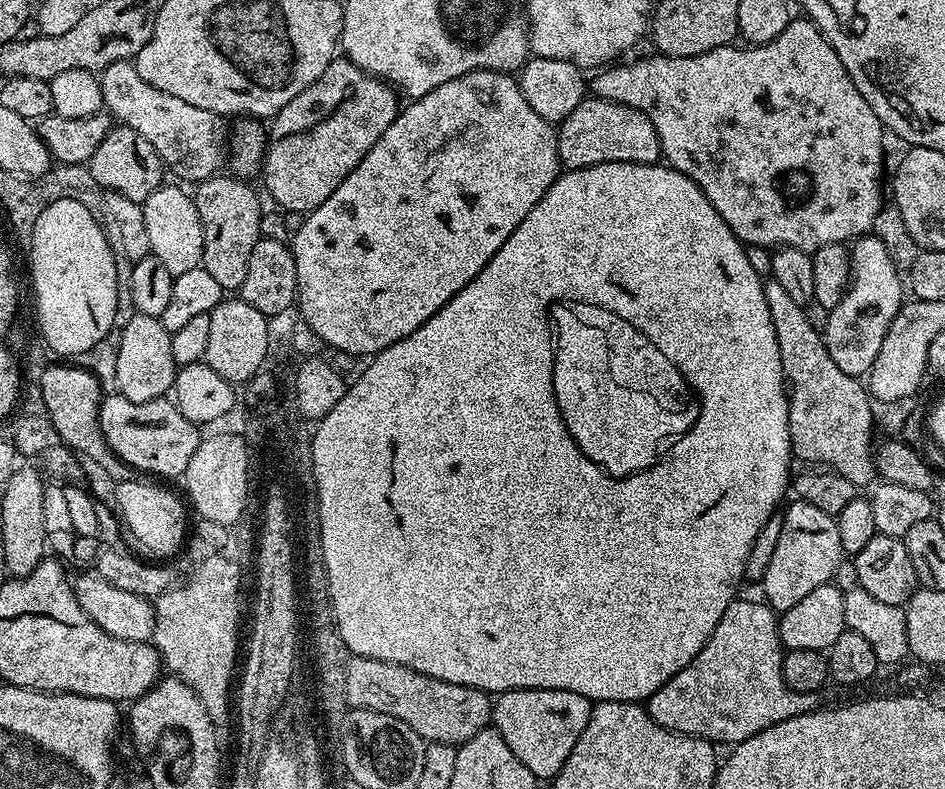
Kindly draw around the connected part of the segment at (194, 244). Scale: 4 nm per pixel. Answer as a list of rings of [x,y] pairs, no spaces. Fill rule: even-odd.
[[[171,182],[165,183],[142,205],[146,218],[146,235],[150,237],[150,253],[163,262],[170,274],[186,274],[186,270],[194,270],[202,265],[202,218],[198,218],[196,201]]]

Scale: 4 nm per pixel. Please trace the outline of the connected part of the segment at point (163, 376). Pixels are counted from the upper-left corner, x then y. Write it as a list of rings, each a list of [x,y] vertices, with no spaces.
[[[134,315],[130,322],[120,328],[121,342],[116,345],[118,354],[119,395],[130,398],[130,402],[150,402],[167,397],[176,383],[178,365],[170,350],[172,333],[166,331],[155,316]]]

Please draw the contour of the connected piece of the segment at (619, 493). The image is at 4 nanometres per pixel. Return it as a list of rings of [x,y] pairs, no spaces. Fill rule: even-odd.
[[[602,162],[602,163],[601,163],[601,164],[599,164],[599,165],[598,165],[598,166],[586,166],[586,167],[585,167],[585,168],[570,168],[570,169],[567,169],[567,170],[564,170],[564,171],[561,171],[561,173],[560,173],[560,175],[559,175],[559,176],[557,176],[557,177],[556,177],[556,181],[554,181],[554,183],[553,183],[553,184],[552,184],[552,185],[551,185],[551,186],[550,186],[550,190],[546,190],[546,194],[542,194],[542,198],[541,198],[541,199],[540,199],[540,201],[539,201],[539,202],[538,202],[538,206],[534,206],[534,210],[530,210],[530,214],[526,214],[526,218],[522,218],[522,226],[518,226],[518,230],[514,230],[514,234],[510,234],[510,238],[506,238],[506,242],[502,242],[502,246],[501,246],[501,247],[500,247],[500,249],[499,249],[499,250],[498,250],[498,254],[494,254],[494,258],[490,258],[490,262],[486,262],[486,266],[485,266],[485,267],[484,267],[484,269],[483,269],[483,270],[481,270],[481,271],[480,271],[480,272],[479,272],[479,273],[478,273],[478,275],[477,275],[477,276],[476,276],[476,277],[474,277],[474,278],[473,278],[473,279],[472,279],[472,281],[470,281],[470,282],[469,282],[469,284],[467,284],[467,285],[466,285],[466,286],[462,286],[462,290],[458,290],[458,294],[454,294],[454,295],[453,295],[453,296],[452,296],[452,297],[451,297],[451,298],[450,298],[450,302],[446,302],[446,306],[442,306],[442,310],[438,310],[438,311],[437,311],[437,312],[435,312],[435,313],[434,313],[434,314],[433,314],[433,315],[432,315],[432,317],[431,317],[431,318],[429,318],[429,320],[427,320],[427,321],[426,321],[426,322],[422,322],[422,326],[418,326],[418,330],[414,330],[414,334],[410,334],[410,335],[409,335],[409,336],[407,336],[407,337],[406,337],[406,338],[402,338],[402,339],[401,339],[401,340],[399,340],[399,341],[398,341],[398,342],[394,342],[394,346],[386,346],[386,350],[382,350],[382,351],[381,351],[381,352],[378,352],[378,353],[376,353],[376,355],[375,355],[375,356],[373,356],[373,357],[371,357],[371,359],[369,359],[369,360],[368,360],[368,361],[367,361],[367,363],[365,363],[365,365],[364,365],[364,373],[363,373],[363,374],[362,374],[362,375],[360,375],[360,377],[358,377],[358,379],[356,379],[356,380],[354,380],[354,381],[351,381],[351,383],[349,383],[349,384],[348,384],[348,385],[347,385],[347,388],[346,388],[346,391],[345,391],[345,393],[344,393],[344,399],[343,399],[343,400],[340,400],[340,401],[339,401],[339,402],[338,402],[338,406],[334,406],[334,410],[330,410],[330,414],[326,414],[326,415],[325,415],[325,416],[324,416],[324,417],[323,417],[323,418],[322,418],[322,419],[321,419],[321,420],[319,420],[319,421],[318,421],[318,426],[317,426],[317,433],[316,433],[316,434],[315,434],[315,436],[314,436],[314,440],[313,440],[313,478],[314,478],[314,480],[315,480],[315,489],[314,489],[314,491],[315,491],[315,492],[316,492],[316,494],[317,494],[317,502],[318,502],[318,505],[319,505],[319,508],[320,508],[320,529],[319,529],[319,538],[320,538],[320,550],[321,550],[321,554],[322,554],[322,556],[323,556],[323,566],[324,566],[324,569],[325,569],[325,571],[326,571],[326,572],[327,572],[327,576],[328,576],[328,586],[329,586],[329,595],[330,595],[330,596],[331,596],[331,605],[332,605],[332,614],[333,614],[333,615],[335,615],[335,616],[336,616],[336,620],[337,620],[337,626],[338,626],[338,630],[340,630],[340,631],[341,631],[341,634],[342,634],[342,638],[344,638],[344,639],[345,639],[345,642],[346,642],[346,646],[348,646],[348,647],[349,647],[349,650],[350,650],[350,652],[351,652],[351,655],[353,655],[353,656],[369,656],[369,657],[370,657],[370,658],[378,658],[378,659],[379,659],[379,660],[385,660],[385,661],[386,661],[386,662],[394,662],[394,663],[395,663],[395,664],[401,664],[401,665],[402,665],[402,666],[410,666],[410,667],[411,667],[411,668],[413,668],[413,669],[414,669],[414,670],[418,670],[418,671],[419,671],[419,672],[421,672],[421,673],[422,673],[422,674],[426,674],[426,675],[427,675],[427,676],[429,676],[429,677],[430,677],[430,678],[438,678],[438,679],[439,679],[439,680],[441,680],[441,681],[442,681],[442,682],[454,682],[454,683],[455,683],[455,684],[457,684],[457,685],[458,685],[458,686],[470,686],[470,687],[471,687],[471,688],[477,688],[477,689],[478,689],[478,690],[482,690],[482,691],[483,691],[483,692],[486,692],[486,693],[489,693],[489,694],[499,694],[499,693],[502,693],[502,692],[509,692],[509,691],[510,691],[510,690],[518,690],[518,689],[519,689],[519,688],[549,688],[549,689],[550,689],[550,690],[570,690],[570,691],[571,691],[571,692],[573,692],[573,693],[574,693],[574,694],[582,694],[582,698],[586,698],[586,699],[587,699],[587,700],[591,700],[591,701],[593,701],[593,702],[599,702],[599,701],[601,701],[601,700],[613,700],[613,701],[614,701],[614,702],[626,702],[626,703],[627,703],[627,704],[631,704],[631,703],[633,703],[633,702],[644,702],[644,701],[647,701],[647,699],[648,699],[648,697],[650,697],[650,696],[652,696],[652,695],[653,695],[653,694],[655,694],[655,692],[657,692],[657,691],[658,691],[658,689],[659,689],[659,688],[661,688],[661,687],[662,687],[662,685],[664,685],[664,684],[665,684],[665,683],[666,683],[666,682],[670,682],[670,678],[674,678],[674,674],[678,674],[678,670],[682,670],[682,669],[683,669],[683,668],[685,668],[685,666],[686,666],[686,665],[688,665],[688,663],[689,663],[689,662],[691,662],[691,660],[693,660],[693,659],[694,659],[694,658],[695,658],[695,656],[697,656],[697,654],[699,654],[699,653],[700,653],[700,651],[701,651],[701,650],[702,650],[702,646],[706,646],[706,642],[707,642],[707,641],[708,641],[708,639],[709,639],[709,638],[710,638],[710,634],[714,634],[714,626],[718,626],[718,622],[719,622],[719,621],[720,621],[720,619],[721,619],[721,618],[722,618],[722,614],[726,614],[726,606],[730,606],[730,602],[731,602],[731,601],[732,601],[732,600],[734,600],[734,599],[737,599],[737,596],[738,596],[738,592],[736,592],[736,587],[738,587],[738,586],[739,586],[739,584],[742,584],[742,581],[743,581],[743,580],[744,580],[744,571],[745,571],[745,570],[746,570],[746,558],[750,558],[750,546],[754,546],[754,538],[758,538],[758,530],[762,530],[762,526],[766,526],[766,522],[767,522],[767,521],[768,521],[768,519],[770,519],[770,517],[772,517],[772,516],[774,516],[774,515],[777,515],[777,512],[778,512],[778,509],[779,509],[779,508],[780,508],[780,507],[781,507],[781,504],[780,504],[780,499],[782,499],[782,498],[783,498],[783,496],[784,496],[784,491],[786,491],[786,490],[787,490],[787,488],[788,488],[788,491],[789,491],[789,488],[790,488],[790,476],[789,476],[789,480],[788,480],[788,471],[790,471],[790,470],[791,470],[791,468],[792,468],[792,464],[793,464],[793,465],[794,465],[794,457],[793,457],[793,454],[792,454],[792,442],[791,442],[791,440],[790,440],[790,422],[789,422],[789,421],[788,421],[788,398],[789,398],[789,393],[788,393],[788,392],[787,392],[787,391],[786,391],[786,381],[785,381],[785,379],[784,379],[784,371],[783,371],[783,370],[782,370],[782,354],[778,354],[778,334],[774,334],[774,322],[772,322],[772,321],[771,321],[771,320],[770,320],[770,306],[766,306],[766,294],[765,294],[765,293],[764,293],[764,284],[763,284],[763,283],[762,283],[762,277],[760,277],[760,275],[758,275],[758,274],[757,274],[757,273],[756,273],[756,271],[755,271],[755,270],[754,270],[754,266],[750,266],[750,262],[749,262],[749,260],[748,260],[748,259],[746,259],[746,247],[745,247],[745,245],[744,245],[744,244],[743,244],[743,243],[742,243],[742,242],[741,242],[741,240],[740,240],[740,239],[738,239],[738,237],[737,237],[737,236],[736,236],[736,235],[734,235],[734,233],[732,233],[732,231],[731,231],[731,230],[730,230],[730,226],[729,226],[729,225],[728,225],[728,224],[727,224],[727,223],[726,223],[726,222],[725,222],[725,220],[724,220],[724,219],[723,219],[723,218],[722,218],[722,214],[718,214],[718,210],[714,210],[714,206],[710,206],[710,198],[706,198],[706,194],[702,194],[702,190],[701,190],[701,189],[700,189],[700,188],[699,188],[699,186],[698,186],[698,185],[697,185],[697,184],[695,184],[695,182],[694,182],[694,181],[693,181],[693,180],[691,180],[691,179],[690,179],[690,178],[686,178],[686,174],[682,174],[682,173],[681,173],[681,172],[679,172],[679,171],[678,171],[678,170],[674,170],[674,169],[673,169],[673,168],[670,168],[670,167],[667,167],[667,166],[665,166],[665,165],[664,165],[664,164],[663,164],[663,163],[660,163],[660,162],[657,162],[657,163],[654,163],[654,164],[635,164],[635,163],[634,163],[634,162]],[[556,296],[580,296],[580,300],[608,300],[608,304],[616,304],[616,306],[622,306],[622,308],[626,308],[626,310],[630,310],[630,316],[628,316],[628,320],[636,320],[636,324],[637,324],[637,325],[639,325],[639,326],[642,326],[642,328],[644,328],[644,332],[648,332],[648,336],[652,336],[652,340],[656,340],[656,344],[660,344],[660,348],[664,348],[664,352],[668,352],[668,356],[672,356],[672,360],[676,360],[676,364],[680,364],[680,368],[684,368],[684,372],[688,372],[688,376],[692,376],[692,380],[696,380],[696,388],[700,388],[700,392],[704,392],[704,416],[700,416],[700,424],[696,424],[696,432],[692,432],[692,436],[688,436],[688,440],[684,440],[684,444],[676,444],[676,452],[672,452],[672,456],[668,456],[668,460],[664,460],[664,464],[660,464],[660,468],[656,468],[656,472],[648,472],[648,476],[636,476],[636,480],[624,480],[624,484],[612,484],[612,480],[604,480],[604,476],[600,476],[600,472],[596,472],[596,468],[592,468],[592,459],[591,459],[591,458],[590,458],[590,457],[588,457],[588,456],[587,456],[587,454],[585,454],[585,452],[584,452],[584,451],[583,451],[583,450],[582,450],[582,449],[581,449],[581,448],[579,448],[579,446],[578,446],[578,445],[576,445],[576,442],[575,442],[575,440],[574,440],[574,438],[573,438],[573,437],[572,437],[572,436],[569,436],[569,434],[568,434],[568,426],[567,426],[567,422],[566,422],[566,421],[565,421],[565,420],[563,420],[563,418],[562,418],[562,414],[561,414],[561,413],[560,413],[560,407],[559,407],[559,406],[558,406],[558,402],[557,402],[557,401],[556,401],[556,397],[555,397],[555,396],[554,396],[554,395],[553,395],[553,389],[552,389],[552,385],[551,385],[551,384],[550,384],[550,380],[549,380],[549,378],[548,378],[548,328],[544,328],[544,304],[546,304],[546,300],[556,300]]]

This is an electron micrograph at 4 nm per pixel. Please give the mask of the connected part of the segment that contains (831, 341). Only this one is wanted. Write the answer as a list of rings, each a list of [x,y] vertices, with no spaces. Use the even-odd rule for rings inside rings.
[[[865,234],[857,237],[851,243],[849,249],[849,260],[851,262],[851,274],[849,284],[844,291],[836,307],[829,309],[827,325],[822,333],[826,348],[830,353],[830,358],[838,365],[838,370],[844,374],[850,374],[857,378],[867,375],[872,368],[878,351],[882,348],[882,341],[886,338],[891,322],[897,316],[897,312],[904,303],[902,290],[904,282],[900,273],[892,260],[892,256],[887,246],[878,238],[876,234]]]

